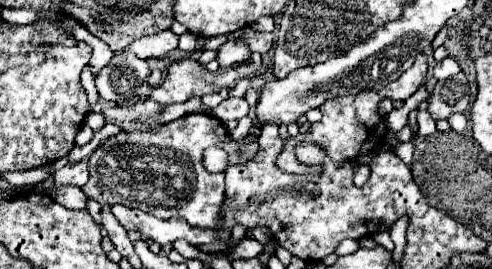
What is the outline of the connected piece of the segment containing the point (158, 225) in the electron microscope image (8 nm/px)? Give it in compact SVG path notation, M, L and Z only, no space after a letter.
M113 207L111 213L127 231L131 231L131 229L139 231L143 237L153 239L161 247L171 245L177 239L185 239L187 243L191 243L195 247L203 245L203 237L201 237L203 231L187 225L187 221L181 217L161 221L149 213L143 213L139 209L129 209L129 207Z

